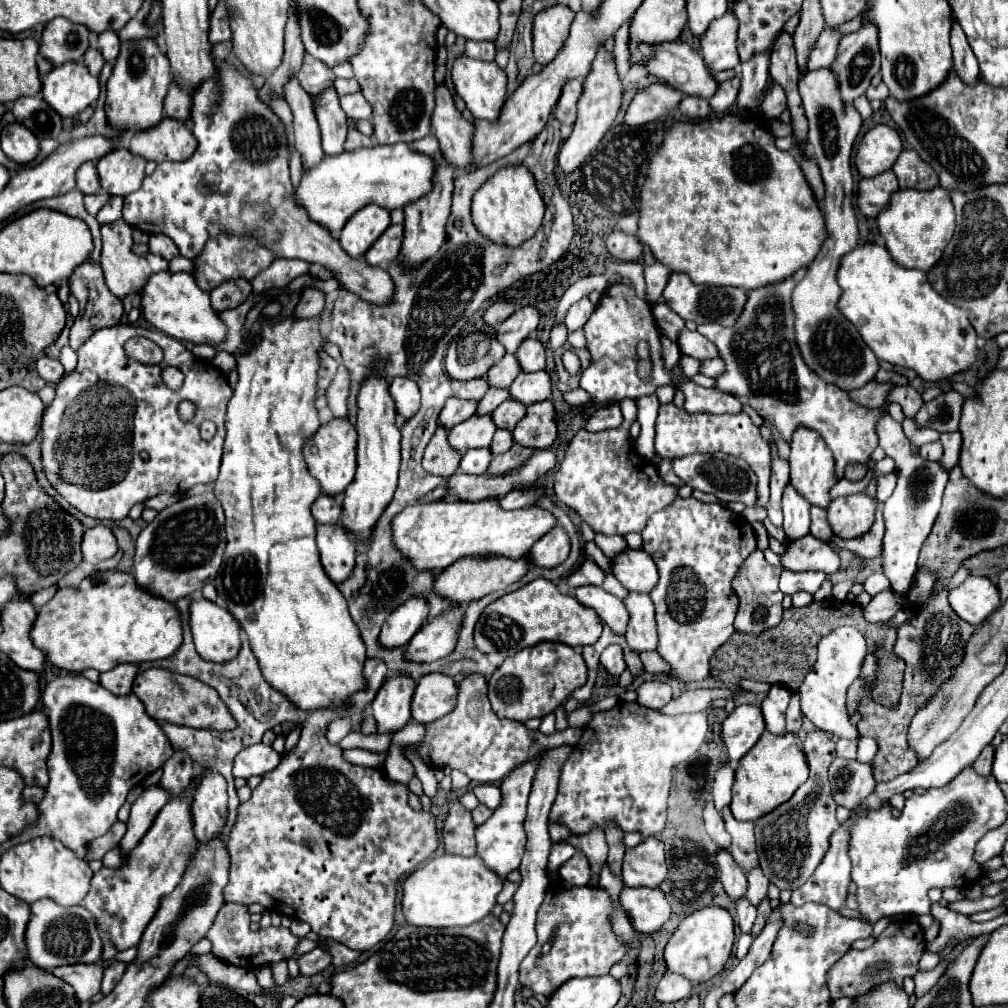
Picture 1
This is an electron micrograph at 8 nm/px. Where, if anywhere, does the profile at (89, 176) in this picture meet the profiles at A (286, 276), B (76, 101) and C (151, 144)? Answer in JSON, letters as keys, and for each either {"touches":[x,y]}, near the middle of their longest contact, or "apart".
{"A":"apart","B":"apart","C":"apart"}

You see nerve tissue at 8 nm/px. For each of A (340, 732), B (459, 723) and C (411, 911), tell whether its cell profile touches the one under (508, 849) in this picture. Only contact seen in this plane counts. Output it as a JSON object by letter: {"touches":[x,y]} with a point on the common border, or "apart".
{"A":"apart","B":{"touches":[517,767]},"C":{"touches":[488,867]}}

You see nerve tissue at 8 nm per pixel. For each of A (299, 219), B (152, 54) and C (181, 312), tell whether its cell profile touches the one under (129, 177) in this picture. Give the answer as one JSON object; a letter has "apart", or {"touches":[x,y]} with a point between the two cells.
{"A":{"touches":[138,188]},"B":"apart","C":"apart"}

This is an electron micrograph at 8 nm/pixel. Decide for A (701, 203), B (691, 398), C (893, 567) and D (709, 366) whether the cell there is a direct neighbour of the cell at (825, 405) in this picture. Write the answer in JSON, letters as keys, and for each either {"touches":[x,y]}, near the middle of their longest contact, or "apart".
{"A":{"touches":[771,284]},"B":{"touches":[728,393]},"C":{"touches":[876,430]},"D":{"touches":[724,365]}}

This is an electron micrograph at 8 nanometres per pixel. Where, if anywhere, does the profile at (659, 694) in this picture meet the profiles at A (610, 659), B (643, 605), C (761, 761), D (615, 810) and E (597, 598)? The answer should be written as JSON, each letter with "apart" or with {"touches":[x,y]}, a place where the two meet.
{"A":"apart","B":"apart","C":"apart","D":{"touches":[647,707]},"E":"apart"}

